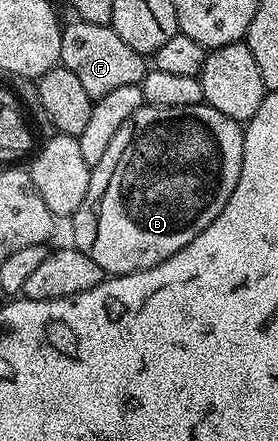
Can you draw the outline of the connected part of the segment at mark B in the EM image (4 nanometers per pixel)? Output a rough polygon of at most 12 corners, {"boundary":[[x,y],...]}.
{"boundary":[[144,103],[69,221],[107,275],[165,263],[229,203],[240,122]]}

